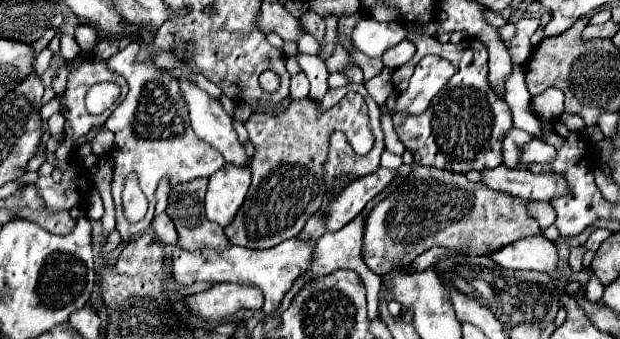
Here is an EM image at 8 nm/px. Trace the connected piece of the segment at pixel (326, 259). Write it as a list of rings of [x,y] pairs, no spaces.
[[[359,214],[353,222],[349,222],[349,224],[343,226],[341,230],[337,230],[337,232],[325,232],[325,234],[317,240],[317,244],[315,244],[315,248],[313,248],[313,260],[311,260],[309,268],[307,268],[307,272],[303,272],[303,276],[307,276],[309,280],[315,280],[315,278],[319,278],[319,276],[333,274],[337,268],[349,268],[349,270],[357,272],[359,278],[363,280],[365,288],[367,288],[369,320],[375,320],[375,318],[379,318],[379,306],[377,306],[377,302],[379,302],[379,292],[381,292],[383,280],[381,280],[377,274],[373,274],[373,272],[365,266],[363,258],[361,258],[363,228],[365,228],[365,218]]]

